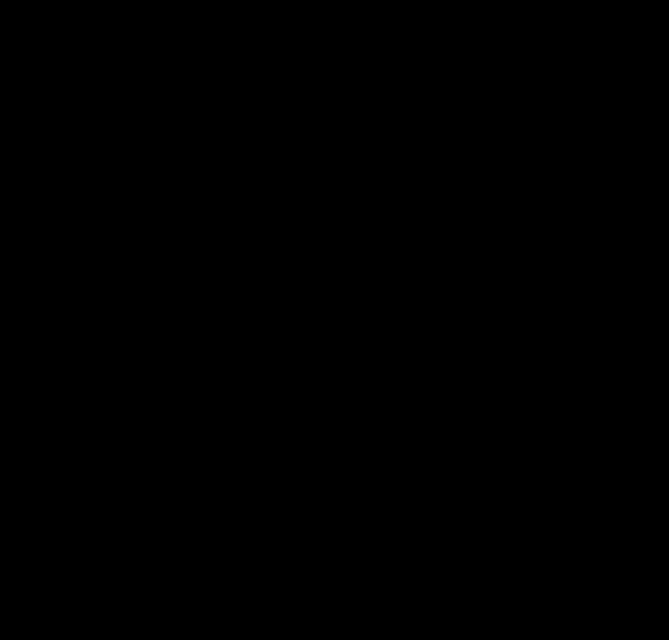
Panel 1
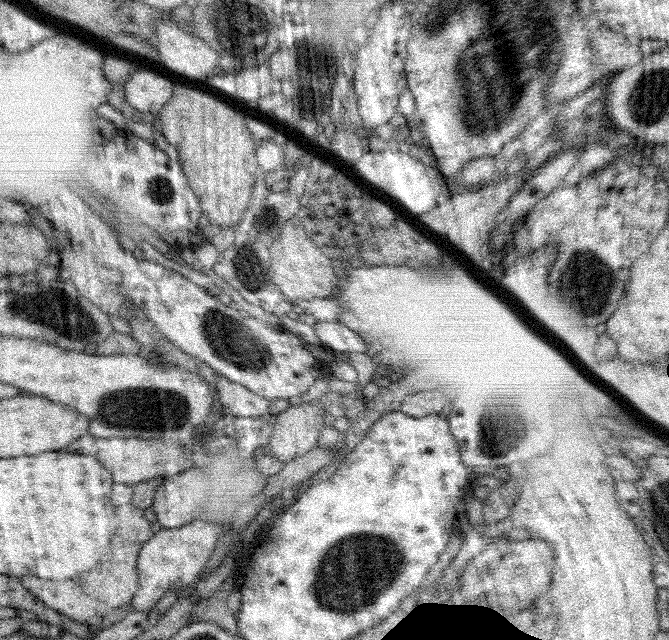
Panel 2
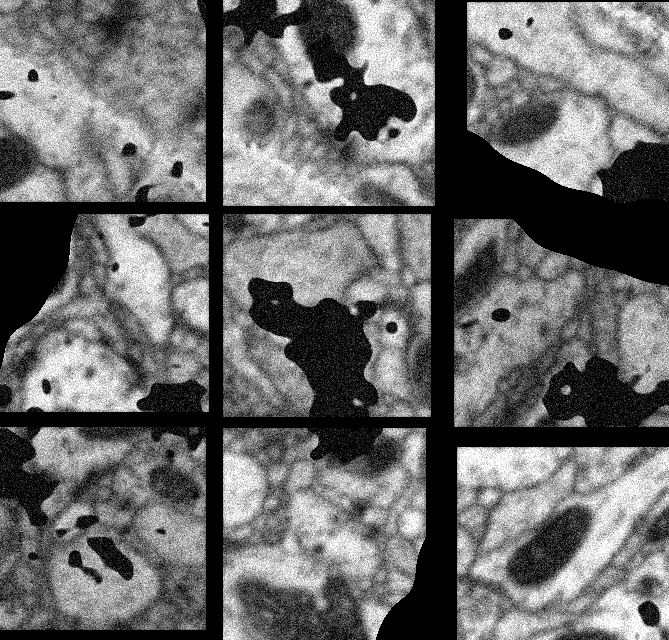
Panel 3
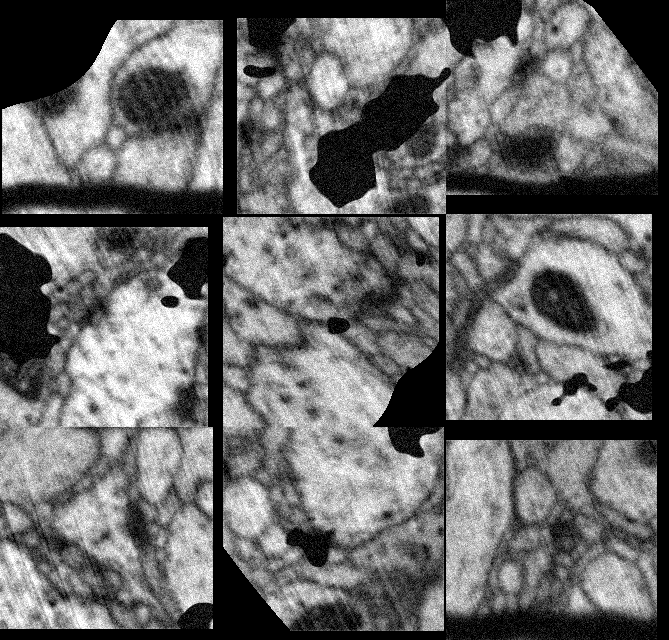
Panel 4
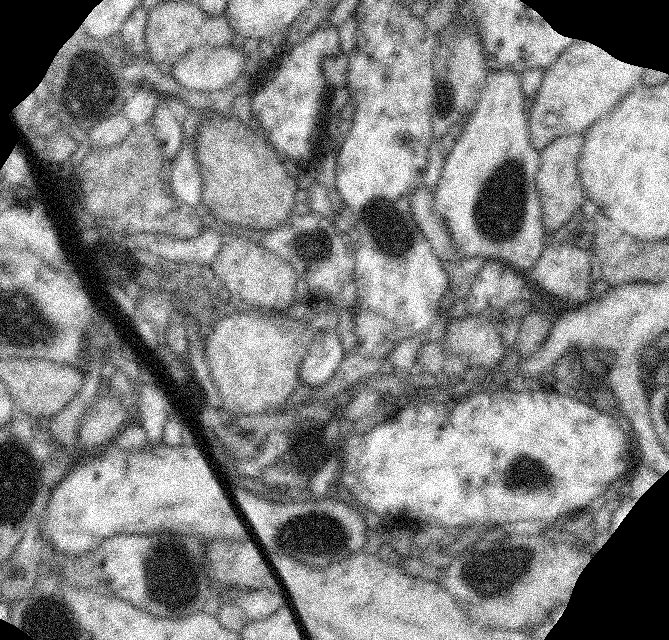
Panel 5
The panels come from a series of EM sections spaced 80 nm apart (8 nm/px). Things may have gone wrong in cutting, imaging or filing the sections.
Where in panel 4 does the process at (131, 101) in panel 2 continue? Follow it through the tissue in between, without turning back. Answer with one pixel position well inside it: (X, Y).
(158, 449)

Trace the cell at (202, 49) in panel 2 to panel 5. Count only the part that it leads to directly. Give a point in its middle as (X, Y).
(132, 34)

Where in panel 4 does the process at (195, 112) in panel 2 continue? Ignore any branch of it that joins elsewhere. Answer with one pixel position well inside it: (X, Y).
(40, 455)

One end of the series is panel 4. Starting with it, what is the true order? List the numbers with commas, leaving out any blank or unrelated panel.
4, 5, 3, 2

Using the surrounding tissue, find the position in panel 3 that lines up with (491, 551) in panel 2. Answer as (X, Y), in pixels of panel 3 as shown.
(273, 136)

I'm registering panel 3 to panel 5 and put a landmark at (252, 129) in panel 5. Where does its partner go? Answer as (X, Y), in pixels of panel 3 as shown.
(304, 233)

